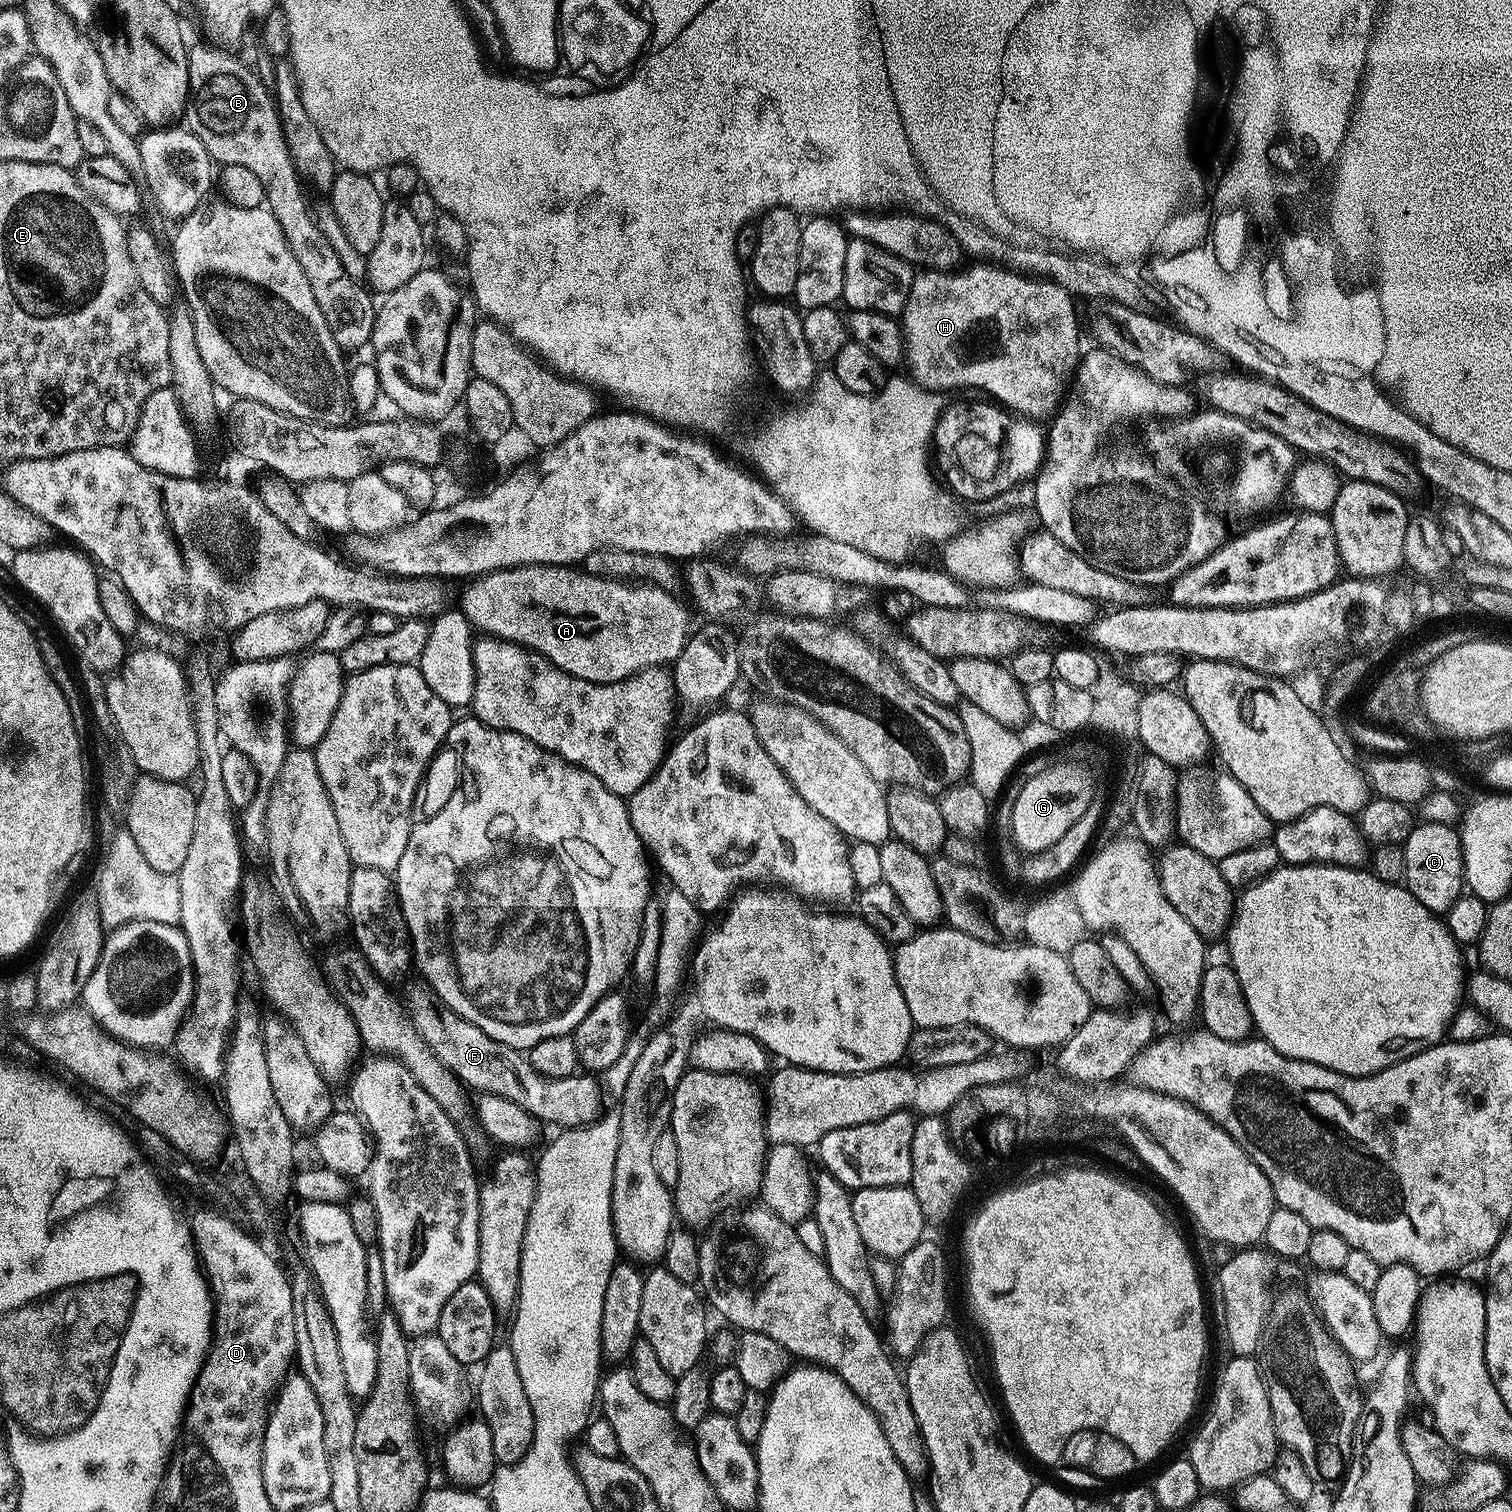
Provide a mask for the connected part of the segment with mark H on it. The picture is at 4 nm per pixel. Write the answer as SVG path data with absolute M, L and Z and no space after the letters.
M976 262L973 268L968 268L965 272L960 271L920 270L912 277L912 289L902 313L906 360L909 365L912 363L913 373L911 372L911 375L923 388L935 390L941 394L948 394L951 388L977 388L980 392L989 392L993 396L989 396L993 401L999 402L1005 409L1021 414L1023 417L1051 417L1065 399L1082 359L1082 347L1080 348L1082 324L1081 321L1080 324L1076 321L1076 308L1072 305L1074 303L1073 295L1051 278L1037 278L1035 275L1025 274L1023 271L1013 270L1008 266L997 266L992 262Z

